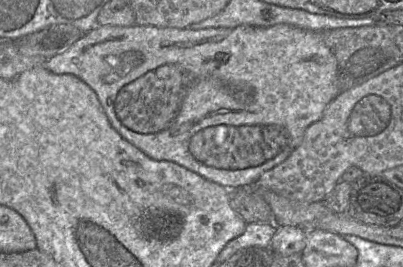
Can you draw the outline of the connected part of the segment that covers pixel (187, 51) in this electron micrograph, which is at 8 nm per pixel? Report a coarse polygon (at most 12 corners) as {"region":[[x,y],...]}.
{"region":[[96,26],[44,65],[228,190],[340,93],[319,32]]}

